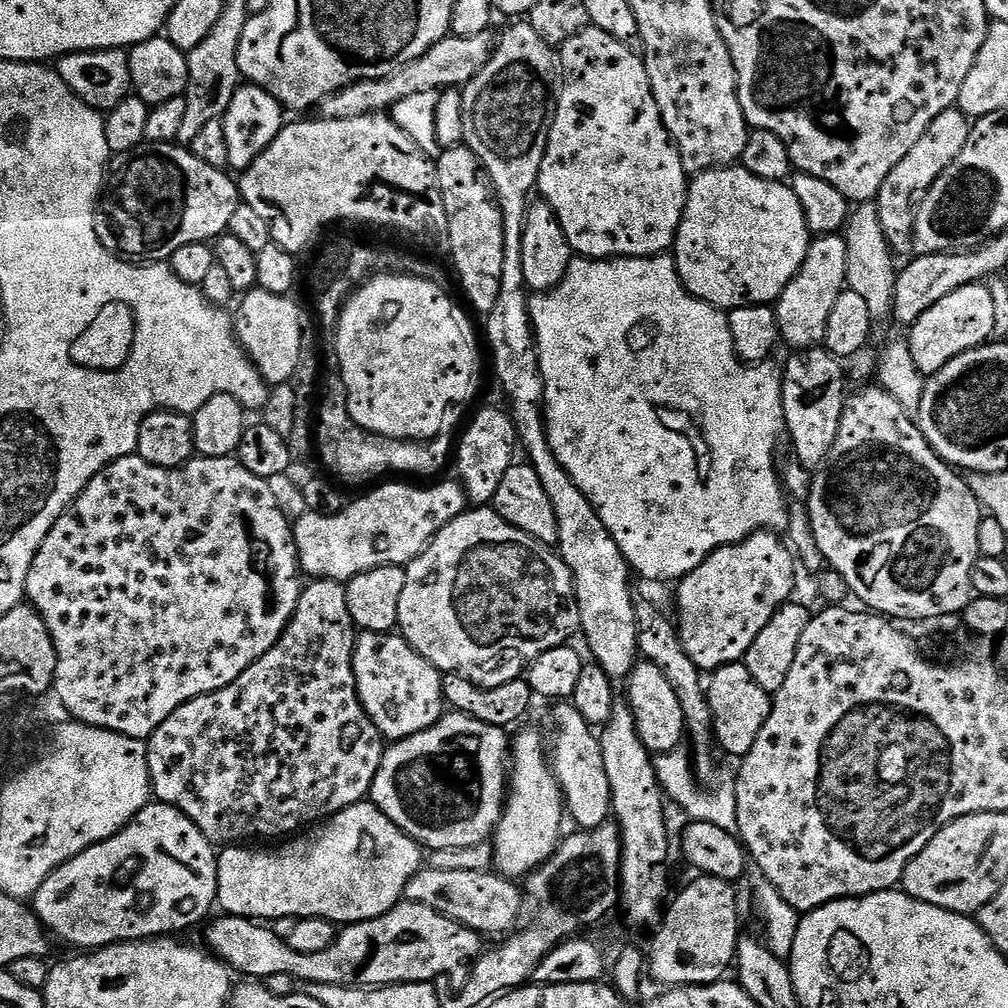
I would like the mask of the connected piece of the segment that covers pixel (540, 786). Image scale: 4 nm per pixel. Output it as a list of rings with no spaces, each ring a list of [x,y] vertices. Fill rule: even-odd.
[[[520,732],[510,744],[510,791],[504,802],[504,815],[496,825],[496,831],[491,837],[492,852],[496,855],[495,867],[509,878],[527,877],[541,868],[552,857],[562,839],[560,827],[566,824],[566,809],[564,807],[564,791],[560,789],[560,781],[556,778],[553,765],[550,763],[546,744],[540,741],[536,732]]]

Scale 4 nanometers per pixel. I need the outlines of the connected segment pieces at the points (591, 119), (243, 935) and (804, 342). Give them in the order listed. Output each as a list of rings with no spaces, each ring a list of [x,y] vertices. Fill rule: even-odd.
[[[589,26],[586,30],[574,34],[574,38],[570,38],[570,42],[562,45],[558,52],[558,64],[562,69],[562,87],[558,92],[556,117],[550,130],[550,142],[542,158],[538,192],[554,210],[573,253],[589,260],[611,260],[617,256],[658,256],[667,253],[675,245],[676,231],[682,222],[682,214],[688,201],[689,173],[684,171],[680,151],[677,150],[672,135],[666,130],[656,95],[652,93],[650,78],[646,74],[643,59],[637,53],[635,56],[628,48],[631,47],[625,41],[606,34],[600,28]]]
[[[407,902],[395,904],[378,918],[341,927],[332,944],[326,946],[326,950],[318,950],[318,954],[294,950],[287,939],[272,932],[267,923],[250,920],[246,916],[224,914],[221,917],[221,920],[213,919],[207,925],[207,947],[233,973],[244,978],[265,978],[283,972],[292,975],[298,982],[365,988],[436,982],[439,976],[458,971],[464,963],[474,962],[482,951],[481,933],[430,910],[430,906]]]
[[[837,234],[835,236],[816,236],[808,245],[808,253],[806,258],[802,262],[802,266],[798,270],[798,274],[788,285],[786,290],[782,290],[780,299],[775,301],[774,307],[776,309],[776,317],[778,318],[778,326],[780,327],[780,339],[786,345],[789,344],[789,349],[792,350],[803,350],[805,348],[814,348],[823,345],[824,339],[826,338],[826,322],[830,322],[830,310],[834,310],[834,302],[838,302],[838,294],[842,294],[846,290],[848,279],[846,278],[846,242],[843,235]]]

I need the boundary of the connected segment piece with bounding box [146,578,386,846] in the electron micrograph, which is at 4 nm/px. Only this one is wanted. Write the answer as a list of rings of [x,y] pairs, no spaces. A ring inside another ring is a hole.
[[[330,578],[309,579],[300,589],[298,606],[282,638],[278,638],[278,642],[270,650],[266,650],[262,658],[258,658],[258,662],[254,662],[238,679],[230,682],[230,686],[211,692],[208,696],[194,698],[178,710],[174,710],[174,714],[170,714],[170,718],[166,718],[166,722],[162,722],[162,726],[158,726],[158,730],[154,730],[154,734],[148,737],[148,769],[155,799],[189,816],[198,826],[198,830],[202,830],[204,837],[214,846],[236,846],[241,842],[252,842],[255,836],[288,838],[317,822],[327,820],[329,816],[361,803],[371,793],[386,744],[380,731],[366,714],[356,689],[352,659],[357,635],[358,629],[354,618],[350,618],[350,606],[346,606],[345,581]]]

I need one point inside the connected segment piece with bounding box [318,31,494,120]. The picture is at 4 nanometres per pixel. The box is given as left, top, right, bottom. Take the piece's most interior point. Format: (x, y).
(454, 61)

